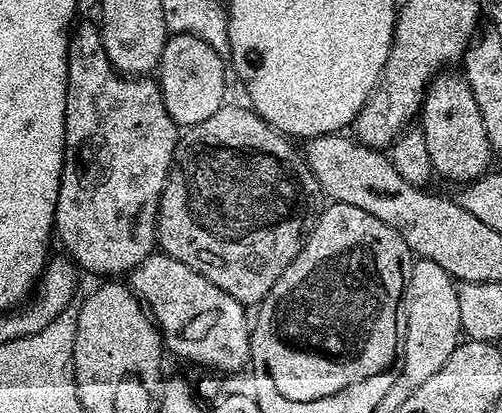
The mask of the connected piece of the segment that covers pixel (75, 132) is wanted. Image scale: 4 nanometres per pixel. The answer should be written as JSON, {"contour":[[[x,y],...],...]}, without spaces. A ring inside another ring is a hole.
{"contour":[[[79,25],[69,38],[65,162],[53,224],[56,236],[61,236],[61,245],[66,249],[62,250],[78,270],[98,273],[101,279],[113,279],[116,273],[132,273],[143,259],[155,252],[160,199],[173,167],[179,127],[171,115],[167,115],[160,84],[145,75],[126,77],[118,73],[107,59],[98,26]]]}

